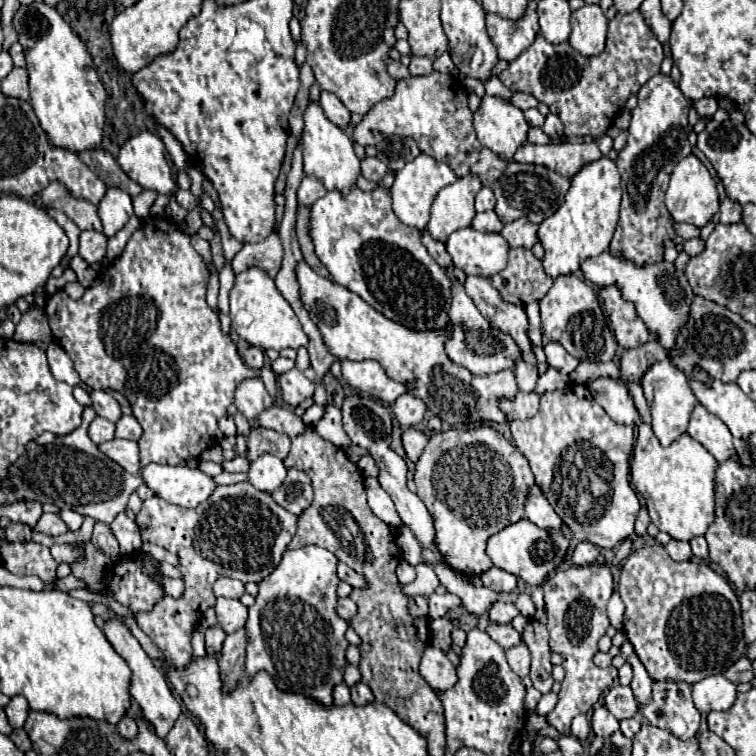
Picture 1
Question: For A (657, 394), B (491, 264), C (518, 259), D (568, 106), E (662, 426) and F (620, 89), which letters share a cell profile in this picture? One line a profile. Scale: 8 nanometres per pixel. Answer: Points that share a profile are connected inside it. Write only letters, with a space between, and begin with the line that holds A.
A E
B
C
D F

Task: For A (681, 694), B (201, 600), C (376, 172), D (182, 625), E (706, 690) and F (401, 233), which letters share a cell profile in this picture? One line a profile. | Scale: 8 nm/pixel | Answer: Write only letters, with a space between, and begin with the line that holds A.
A
B D
C
E
F

